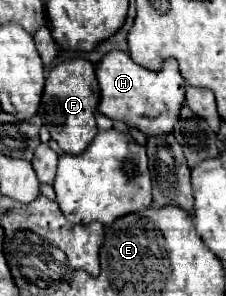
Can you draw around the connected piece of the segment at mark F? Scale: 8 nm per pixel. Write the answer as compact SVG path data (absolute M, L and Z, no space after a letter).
M68 58L48 72L38 114L44 120L44 126L48 128L50 136L62 148L62 152L82 152L92 142L98 132L94 120L98 100L100 90L92 62L84 58Z

